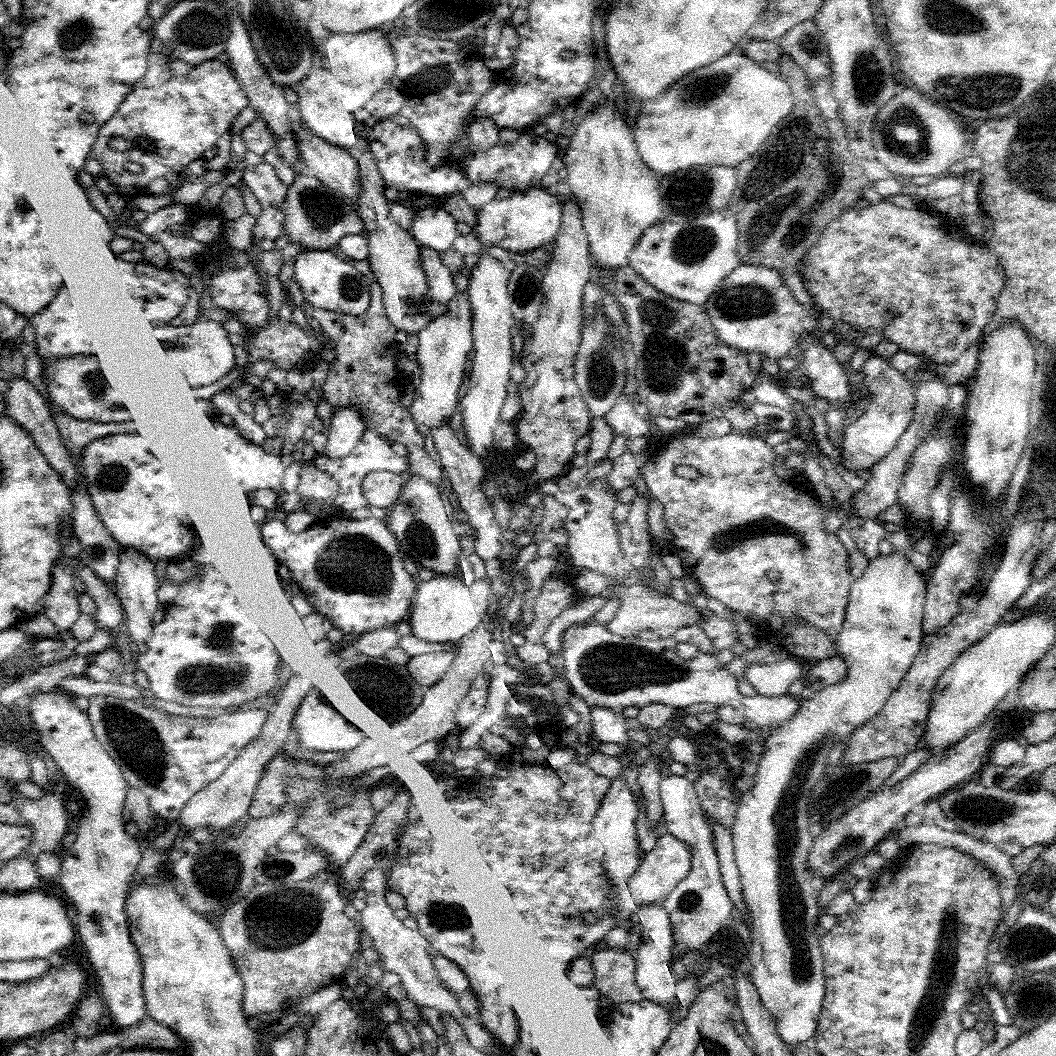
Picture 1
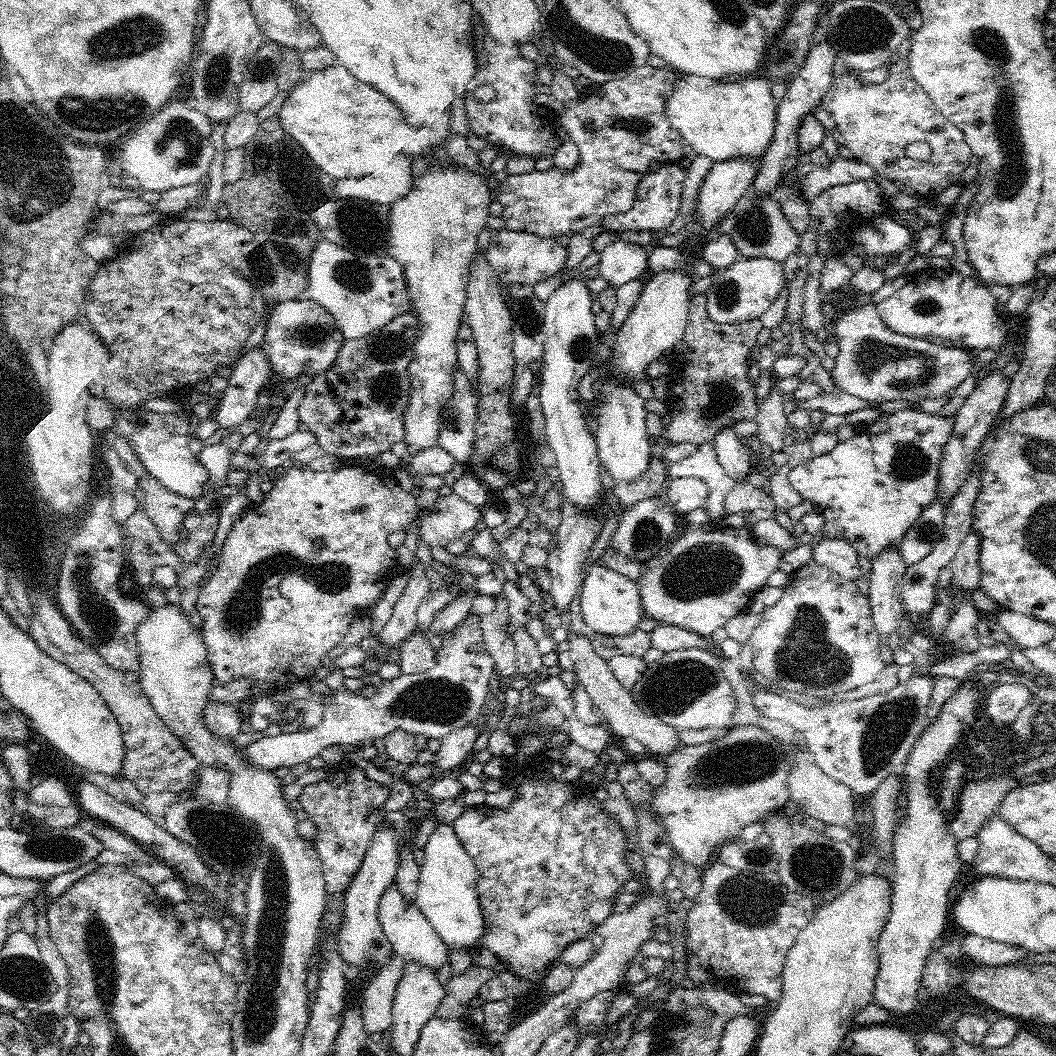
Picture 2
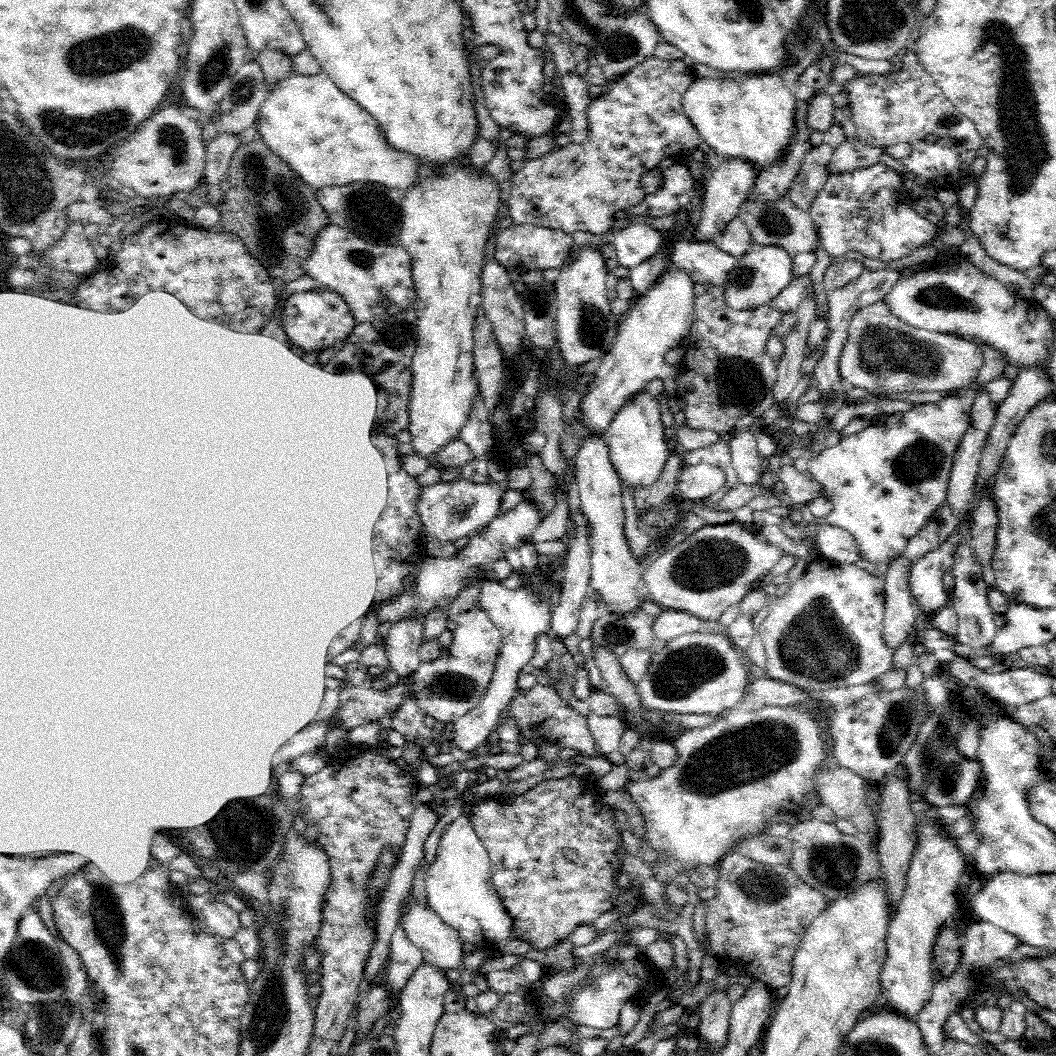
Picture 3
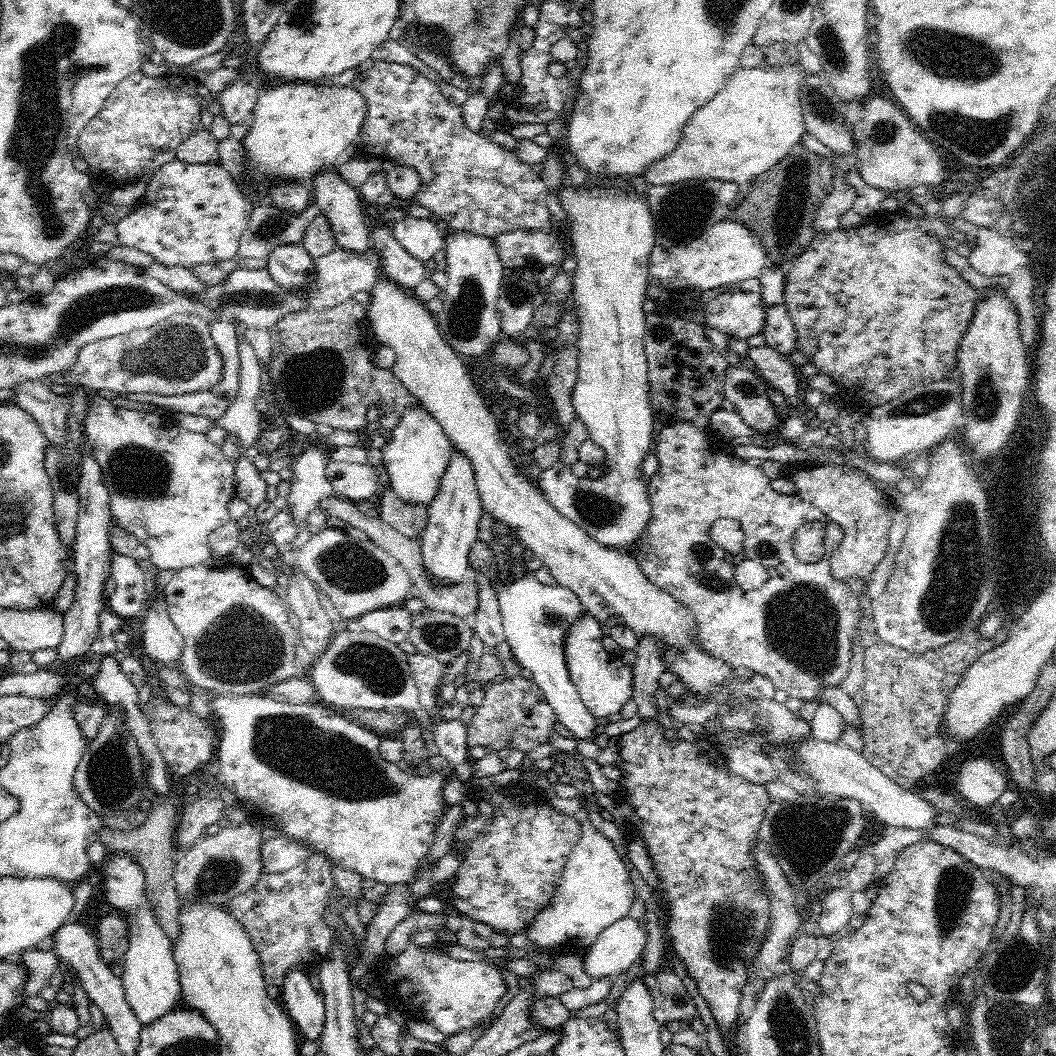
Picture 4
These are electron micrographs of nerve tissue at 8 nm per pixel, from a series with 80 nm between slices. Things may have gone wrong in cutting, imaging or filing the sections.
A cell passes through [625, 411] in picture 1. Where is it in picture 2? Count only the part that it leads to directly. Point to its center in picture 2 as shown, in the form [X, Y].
[433, 461]

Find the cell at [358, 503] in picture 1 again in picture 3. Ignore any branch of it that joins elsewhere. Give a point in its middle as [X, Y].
[717, 455]

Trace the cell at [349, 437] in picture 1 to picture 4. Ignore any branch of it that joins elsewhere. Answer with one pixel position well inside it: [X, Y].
[308, 486]

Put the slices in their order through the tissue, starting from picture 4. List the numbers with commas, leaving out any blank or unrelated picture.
4, 3, 2, 1

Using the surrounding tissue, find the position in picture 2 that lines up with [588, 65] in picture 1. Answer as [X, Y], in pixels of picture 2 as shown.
[463, 101]

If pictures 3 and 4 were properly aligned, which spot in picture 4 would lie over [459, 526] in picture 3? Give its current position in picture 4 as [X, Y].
[596, 526]

